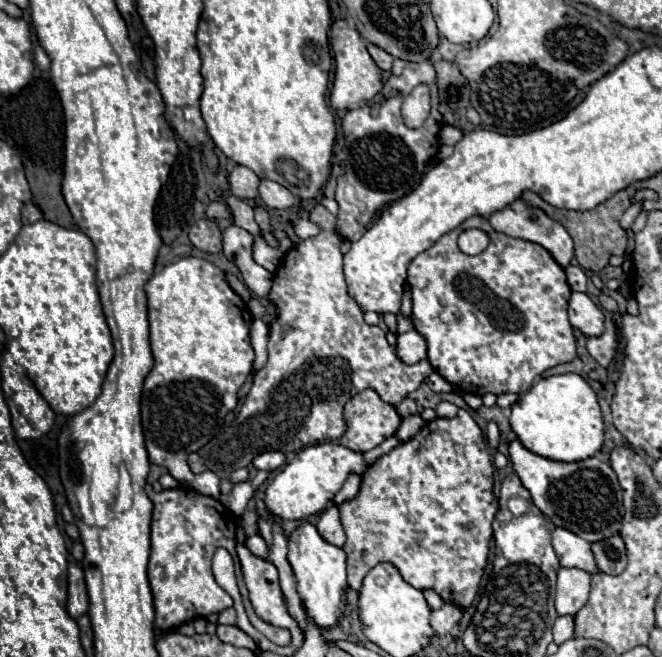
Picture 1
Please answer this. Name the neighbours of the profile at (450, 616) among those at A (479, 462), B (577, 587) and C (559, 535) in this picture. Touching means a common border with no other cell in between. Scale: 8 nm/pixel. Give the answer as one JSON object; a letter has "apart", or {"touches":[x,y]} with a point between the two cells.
{"A":{"touches":[454,605]},"B":"apart","C":"apart"}

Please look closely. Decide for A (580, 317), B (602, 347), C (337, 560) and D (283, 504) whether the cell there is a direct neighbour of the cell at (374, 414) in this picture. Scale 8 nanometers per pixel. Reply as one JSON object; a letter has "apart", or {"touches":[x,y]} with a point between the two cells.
{"A":"apart","B":"apart","C":"apart","D":{"touches":[348,448]}}

